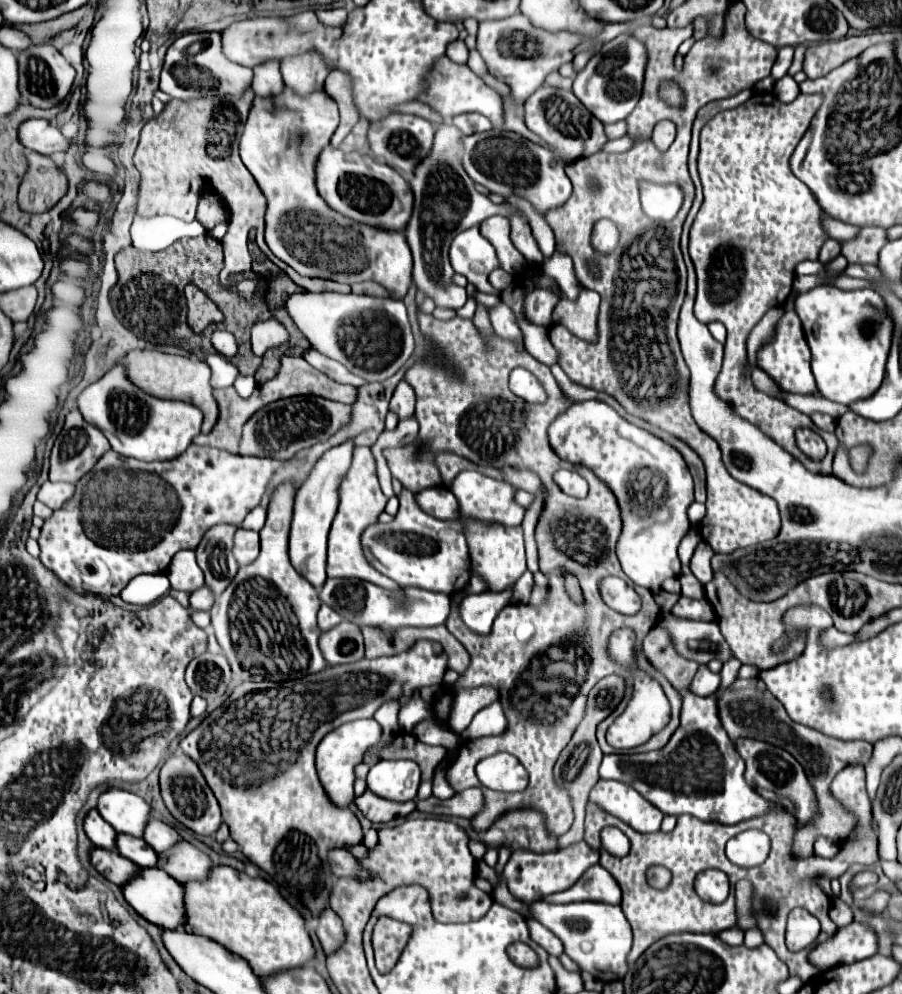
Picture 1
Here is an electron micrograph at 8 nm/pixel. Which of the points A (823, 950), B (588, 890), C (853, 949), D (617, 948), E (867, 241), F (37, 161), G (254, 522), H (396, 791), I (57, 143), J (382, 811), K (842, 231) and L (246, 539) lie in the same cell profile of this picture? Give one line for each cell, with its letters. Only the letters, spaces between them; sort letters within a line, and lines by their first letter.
A C
B
D
E
F
G
H
I
J
K
L

